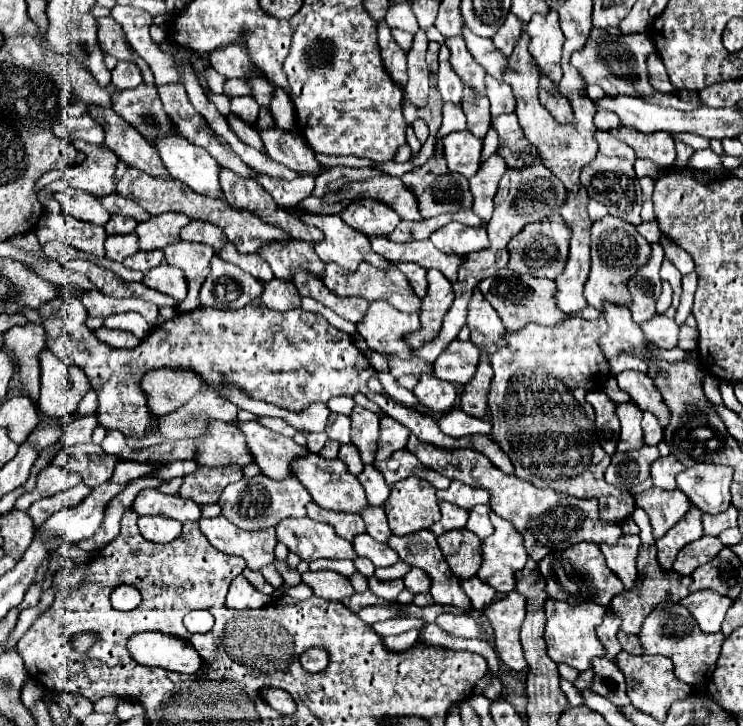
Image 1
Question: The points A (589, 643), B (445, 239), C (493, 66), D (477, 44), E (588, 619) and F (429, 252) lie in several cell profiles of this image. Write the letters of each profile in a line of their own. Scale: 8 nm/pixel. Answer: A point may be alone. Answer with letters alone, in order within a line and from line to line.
A E
B
C D
F

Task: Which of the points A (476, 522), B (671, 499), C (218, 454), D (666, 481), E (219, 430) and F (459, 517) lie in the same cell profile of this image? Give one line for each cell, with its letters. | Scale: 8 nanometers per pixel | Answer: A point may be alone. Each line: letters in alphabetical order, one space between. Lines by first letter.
A
B
C E
D
F

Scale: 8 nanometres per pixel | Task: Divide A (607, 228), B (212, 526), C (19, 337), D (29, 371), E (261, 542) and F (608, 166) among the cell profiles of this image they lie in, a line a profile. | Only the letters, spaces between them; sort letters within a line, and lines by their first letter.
A
B E
C D
F

